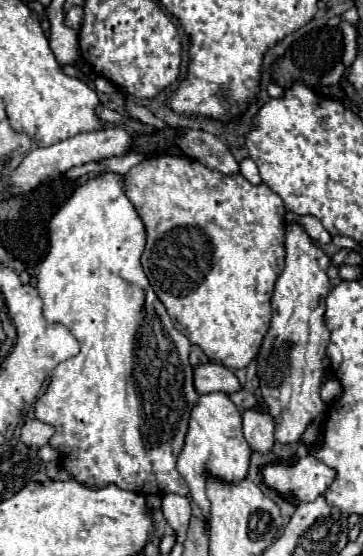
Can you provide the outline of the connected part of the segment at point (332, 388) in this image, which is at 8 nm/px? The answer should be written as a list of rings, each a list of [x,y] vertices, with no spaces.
[[[328,379],[324,385],[322,385],[322,391],[320,391],[320,397],[324,403],[332,403],[336,401],[338,397],[342,395],[342,387],[336,379]]]

